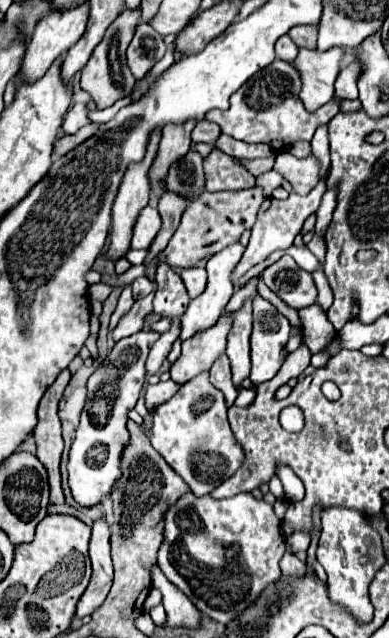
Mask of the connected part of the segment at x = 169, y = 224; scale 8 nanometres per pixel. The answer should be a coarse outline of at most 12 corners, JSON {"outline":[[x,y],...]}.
{"outline":[[164,193],[158,203],[162,229],[144,259],[146,277],[154,281],[156,255],[174,235],[188,199]]}

